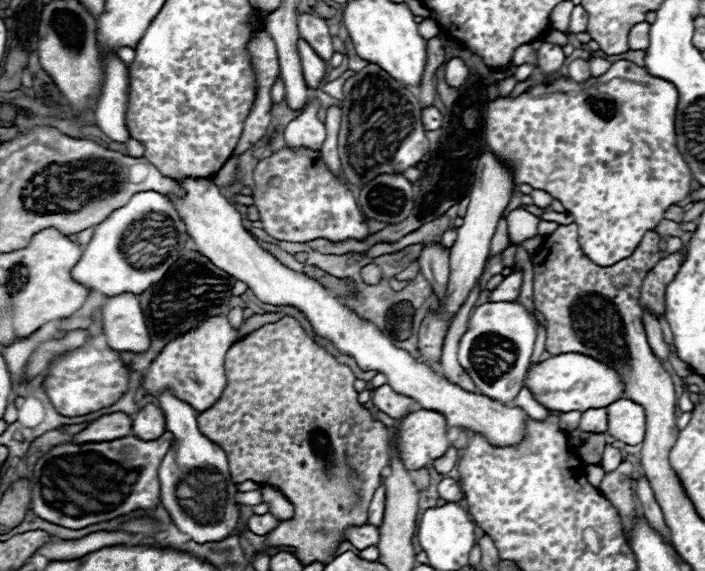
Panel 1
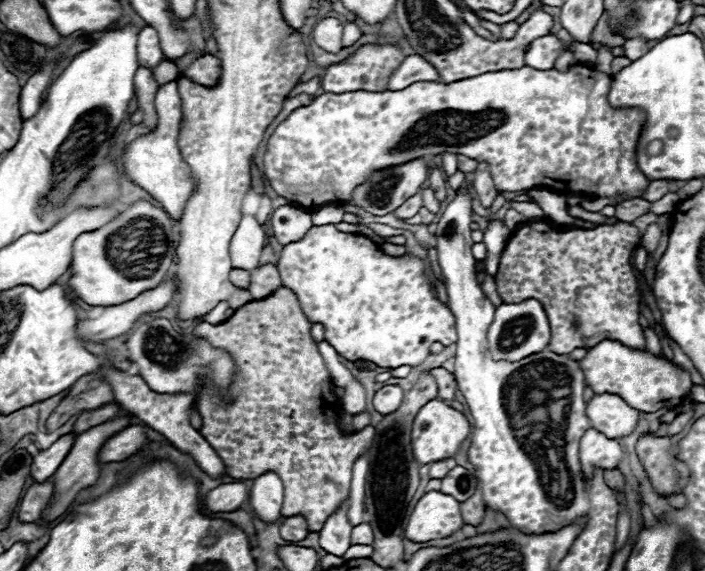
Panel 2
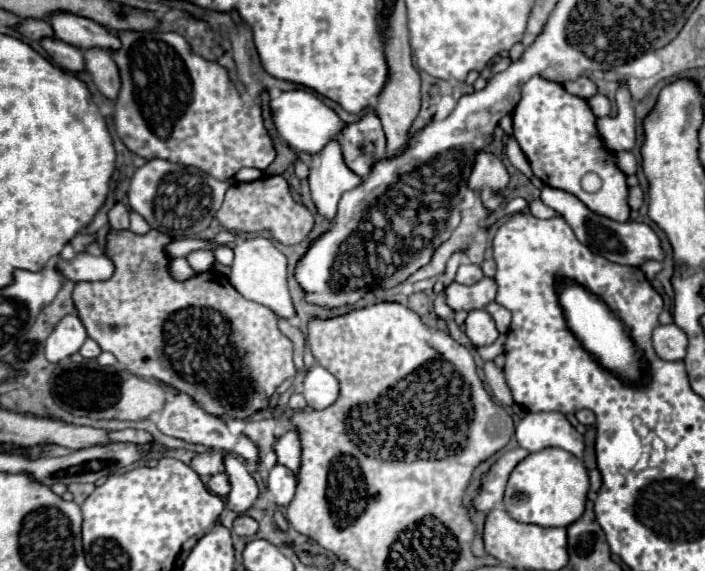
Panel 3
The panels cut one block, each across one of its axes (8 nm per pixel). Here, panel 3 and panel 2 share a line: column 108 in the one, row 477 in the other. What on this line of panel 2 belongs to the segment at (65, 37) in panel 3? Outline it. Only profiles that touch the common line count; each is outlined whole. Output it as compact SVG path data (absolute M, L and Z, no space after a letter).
M66 434L62 438L58 438L48 450L42 450L38 456L34 456L34 462L32 462L32 480L34 482L44 482L48 480L58 468L60 464L64 462L64 458L68 456L68 452L72 450L72 444L76 440L76 434Z

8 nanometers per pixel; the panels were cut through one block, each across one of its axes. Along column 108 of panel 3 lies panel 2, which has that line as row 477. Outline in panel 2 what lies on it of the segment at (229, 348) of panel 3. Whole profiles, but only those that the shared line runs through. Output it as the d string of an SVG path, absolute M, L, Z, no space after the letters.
M284 286L264 300L244 304L234 312L234 316L220 322L218 326L200 322L194 328L194 334L198 338L208 340L214 348L226 350L236 362L236 376L228 388L228 402L224 402L220 394L212 390L208 384L202 386L198 400L202 428L198 432L224 460L226 470L232 478L254 480L266 472L276 472L284 484L282 516L300 514L306 518L310 532L320 532L324 522L348 498L354 462L370 450L376 430L374 426L366 426L352 434L344 434L340 430L340 404L334 394L334 384L326 368L326 362L310 334L310 326L312 324L302 312L296 294Z

